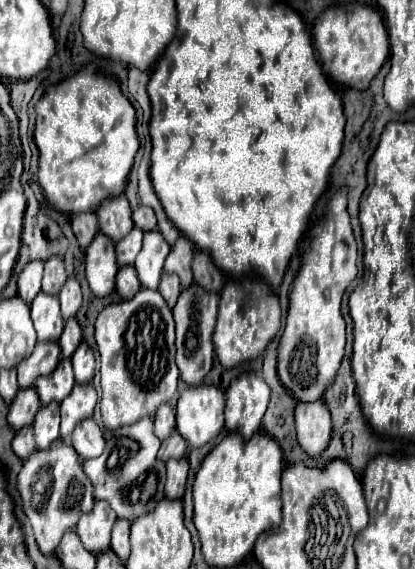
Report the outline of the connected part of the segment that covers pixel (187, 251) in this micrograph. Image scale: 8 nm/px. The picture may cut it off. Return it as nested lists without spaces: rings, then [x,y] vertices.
[[[180,236],[178,242],[172,246],[164,264],[164,272],[178,274],[184,288],[192,284],[192,270],[190,270],[192,256],[194,256],[194,244],[186,236]]]

